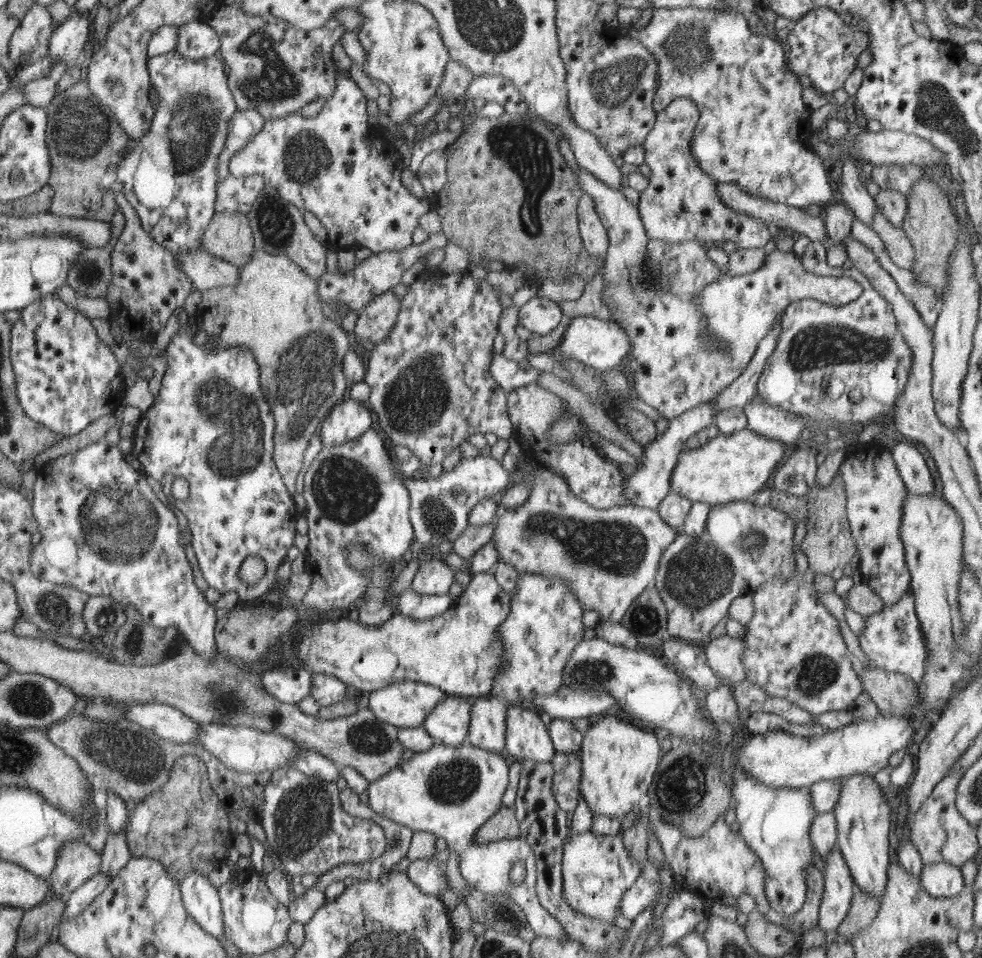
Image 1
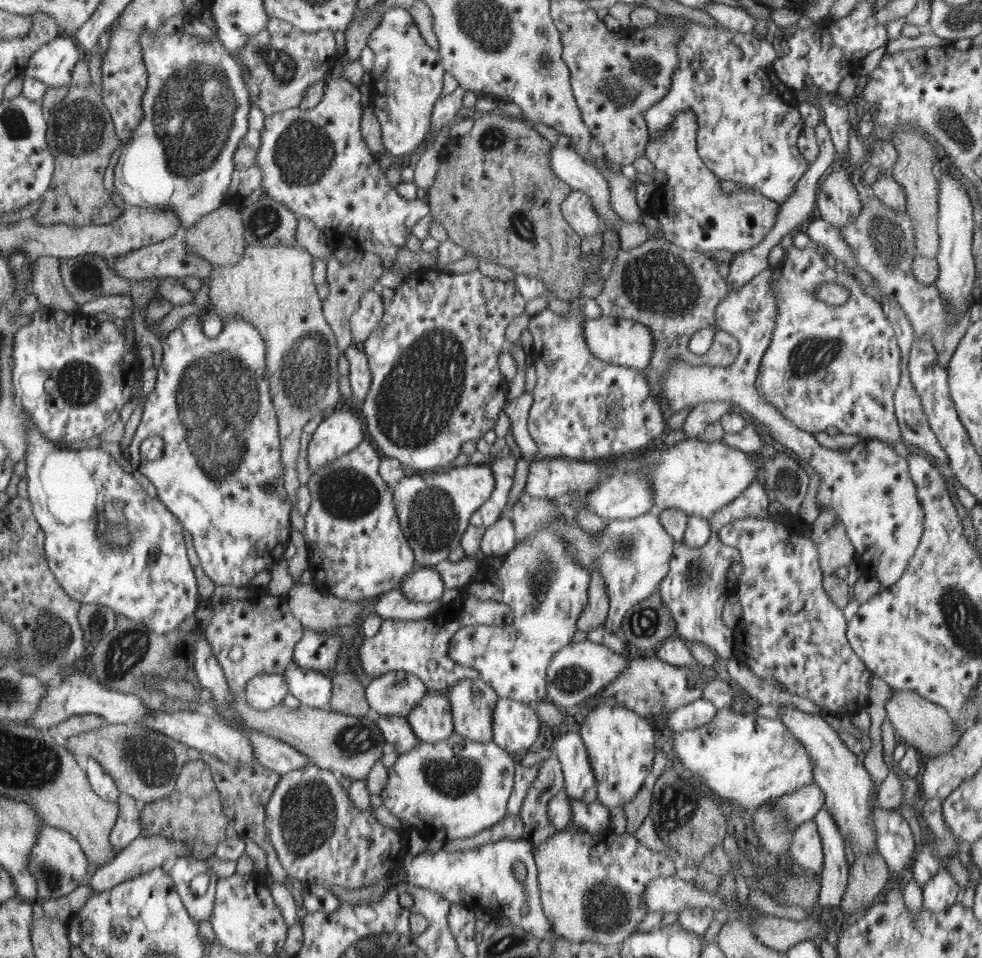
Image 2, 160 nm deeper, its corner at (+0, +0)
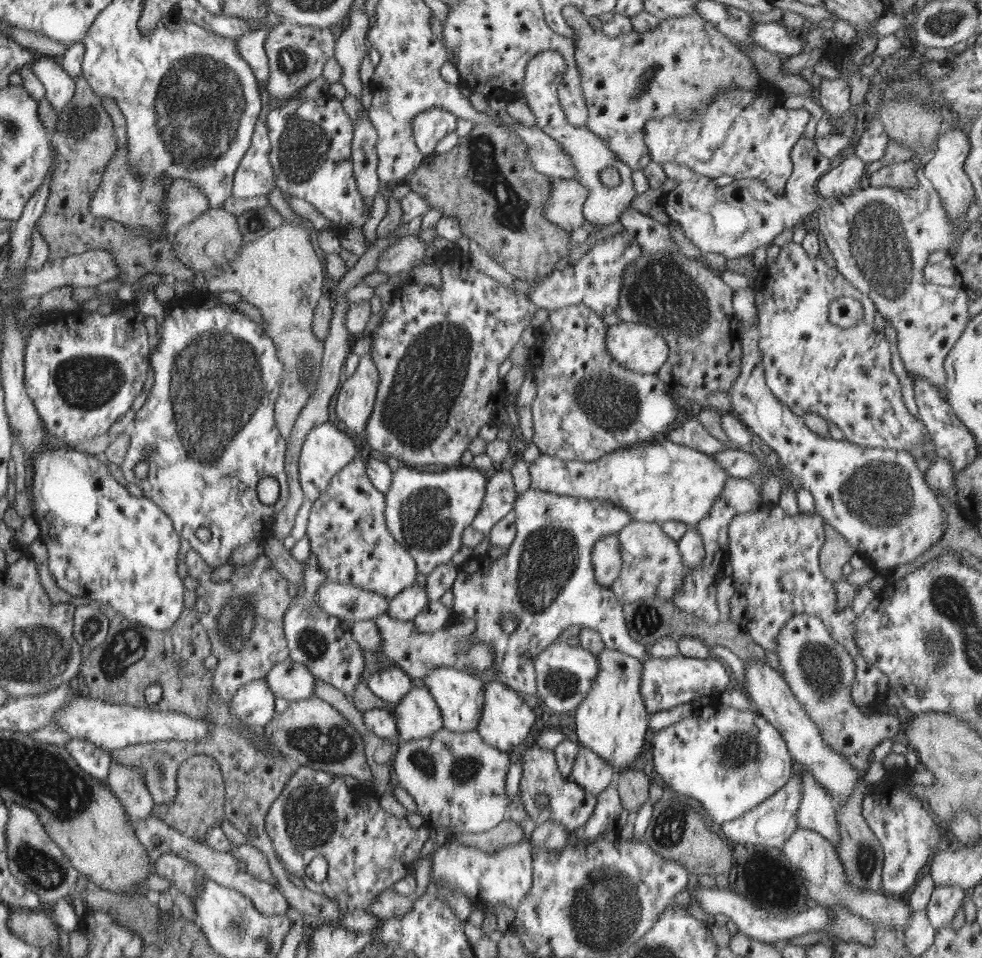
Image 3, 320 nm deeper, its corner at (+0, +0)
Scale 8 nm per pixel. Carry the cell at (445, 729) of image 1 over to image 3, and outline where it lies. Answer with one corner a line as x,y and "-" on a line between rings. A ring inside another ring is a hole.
420,684
407,697
400,699
392,713
401,742
423,739
443,728
439,706

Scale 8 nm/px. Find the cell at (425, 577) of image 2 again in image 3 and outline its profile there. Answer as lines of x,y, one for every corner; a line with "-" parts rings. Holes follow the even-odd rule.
424,581
405,589
402,594
390,599
389,616
400,621
413,621
429,604

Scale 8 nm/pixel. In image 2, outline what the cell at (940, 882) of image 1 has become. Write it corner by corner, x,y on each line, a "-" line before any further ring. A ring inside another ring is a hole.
946,869
938,871
922,888
923,908
941,912
958,900
958,884

